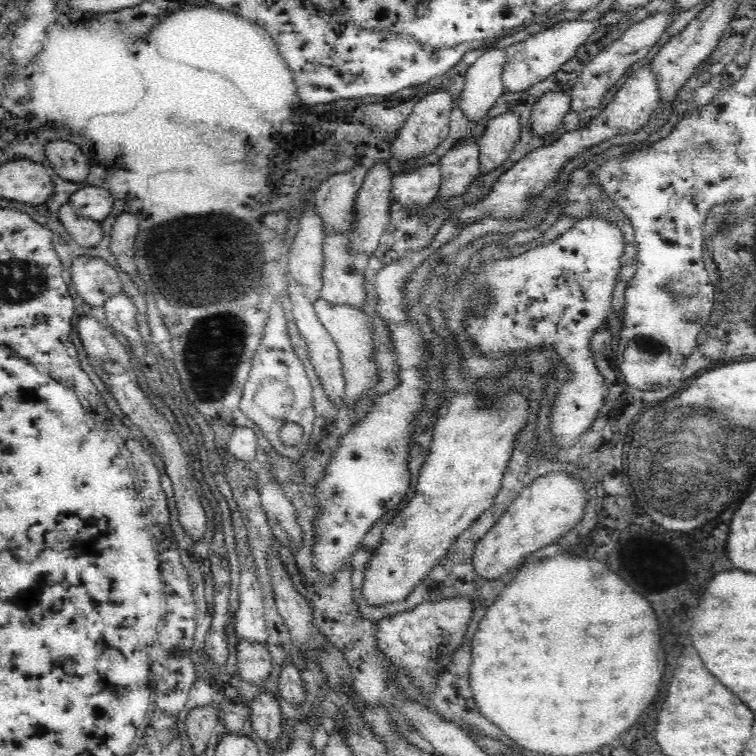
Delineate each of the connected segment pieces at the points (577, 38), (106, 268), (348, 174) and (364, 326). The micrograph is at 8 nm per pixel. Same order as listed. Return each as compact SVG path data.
M601 17L596 20L566 20L558 22L543 31L531 34L522 42L511 44L504 48L506 51L506 64L502 68L502 85L504 90L510 92L520 92L530 88L534 82L545 81L548 76L560 70L562 64L566 64L578 47L582 46L588 36L600 26Z
M80 255L72 260L71 282L86 304L102 307L106 300L123 292L117 271L101 257Z
M355 164L341 173L324 176L314 192L316 213L322 219L322 228L344 230L355 215L355 200L367 175L366 167Z
M321 296L313 302L315 313L324 328L330 333L339 350L341 369L345 378L345 395L342 400L346 407L357 403L357 398L363 395L371 386L379 384L377 378L377 366L373 358L373 336L370 332L371 322L366 318L362 310L348 304L330 305Z

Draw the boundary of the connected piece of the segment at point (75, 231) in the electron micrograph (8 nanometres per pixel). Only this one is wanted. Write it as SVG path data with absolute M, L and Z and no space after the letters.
M70 204L60 206L60 222L70 232L74 241L86 248L98 246L104 236L99 222L76 214L74 207Z

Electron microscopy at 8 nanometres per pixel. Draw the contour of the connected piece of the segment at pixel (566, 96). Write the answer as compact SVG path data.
M548 92L544 94L530 114L530 129L543 137L560 126L566 113L570 112L570 92Z

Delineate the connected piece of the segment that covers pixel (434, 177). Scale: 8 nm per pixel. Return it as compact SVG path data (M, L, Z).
M426 163L408 172L398 172L391 180L392 197L406 207L408 215L413 215L436 197L441 176L439 163Z

